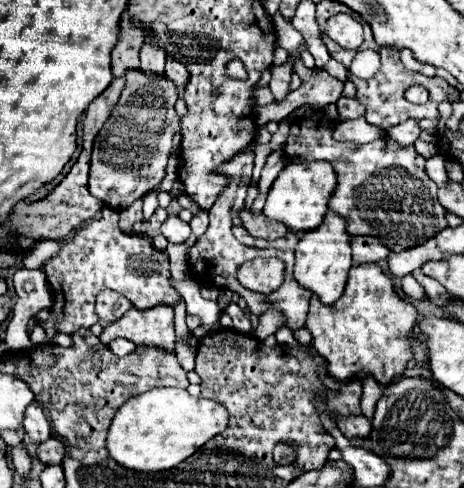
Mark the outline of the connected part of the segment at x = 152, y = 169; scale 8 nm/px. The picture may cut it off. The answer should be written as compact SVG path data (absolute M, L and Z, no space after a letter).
M128 70L120 102L94 138L88 190L112 210L124 210L128 204L156 188L166 176L172 136L180 130L180 118L174 112L178 96L176 86L174 94L170 90L160 90L160 86L172 88L172 82L160 82L158 76Z

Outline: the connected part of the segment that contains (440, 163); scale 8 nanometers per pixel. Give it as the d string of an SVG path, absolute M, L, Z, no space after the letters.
M436 154L436 156L432 156L432 158L426 160L426 174L428 174L430 180L434 180L436 184L446 184L446 182L448 182L444 164L446 164L446 160L444 160L442 154Z

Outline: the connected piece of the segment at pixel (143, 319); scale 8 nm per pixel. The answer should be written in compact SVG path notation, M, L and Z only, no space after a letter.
M136 308L128 310L128 316L122 316L116 324L104 328L100 342L110 344L116 338L126 338L136 346L152 346L164 352L174 352L174 310L172 308L150 308L148 312L136 312Z

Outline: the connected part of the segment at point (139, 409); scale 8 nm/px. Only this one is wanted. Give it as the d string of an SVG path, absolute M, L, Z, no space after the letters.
M156 387L130 398L114 416L108 432L108 452L124 468L160 472L178 466L210 438L228 428L228 410L202 396L194 398L186 389Z

